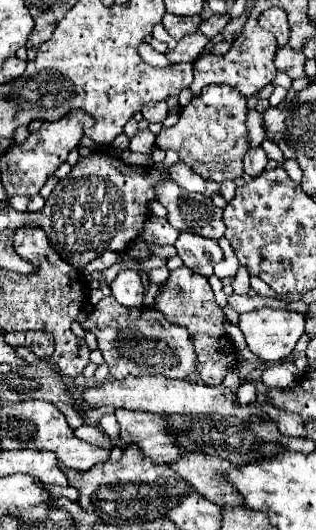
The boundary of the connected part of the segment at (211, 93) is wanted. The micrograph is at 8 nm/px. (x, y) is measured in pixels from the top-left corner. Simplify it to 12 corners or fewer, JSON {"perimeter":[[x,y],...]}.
{"perimeter":[[204,86],[155,144],[206,180],[242,174],[246,98]]}

